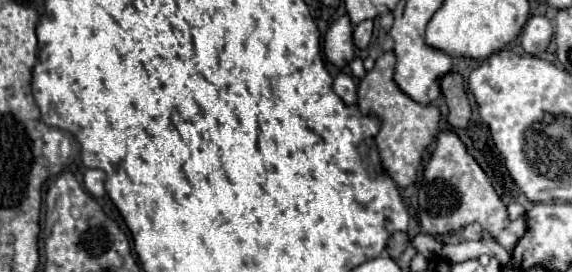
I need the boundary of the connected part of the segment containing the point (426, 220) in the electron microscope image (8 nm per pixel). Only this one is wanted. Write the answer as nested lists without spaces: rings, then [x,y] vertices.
[[[443,131],[437,137],[437,147],[425,167],[423,181],[419,187],[419,223],[421,231],[431,235],[447,235],[469,223],[479,223],[489,235],[493,235],[503,247],[513,247],[517,239],[525,233],[525,217],[517,221],[507,219],[507,209],[493,185],[489,183],[483,169],[467,153],[465,145],[453,131]]]

